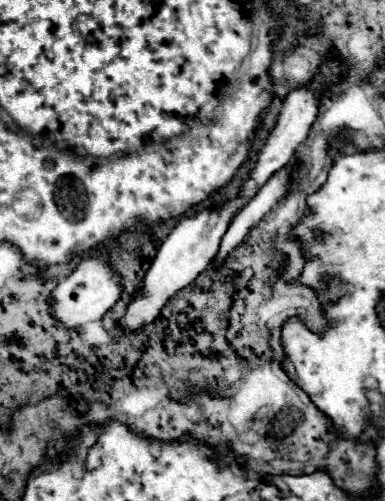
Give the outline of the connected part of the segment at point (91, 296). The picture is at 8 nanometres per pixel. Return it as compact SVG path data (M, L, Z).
M100 256L100 258L84 258L66 280L58 282L48 302L52 306L52 316L64 328L74 330L80 328L82 324L102 320L102 316L118 302L118 298L120 298L120 280L118 276L112 274L108 258Z

